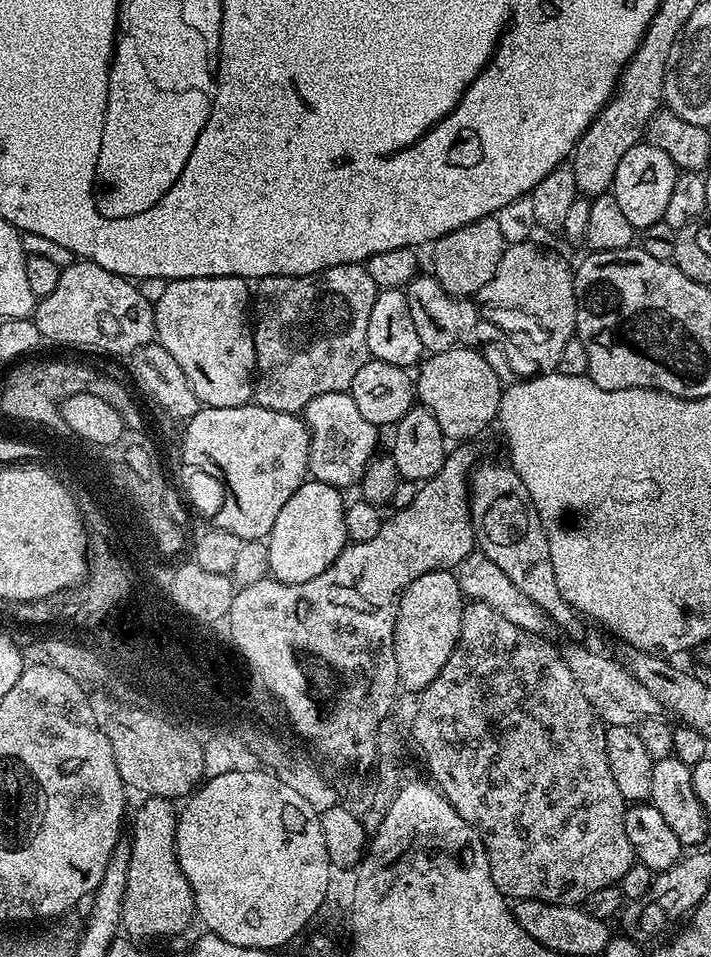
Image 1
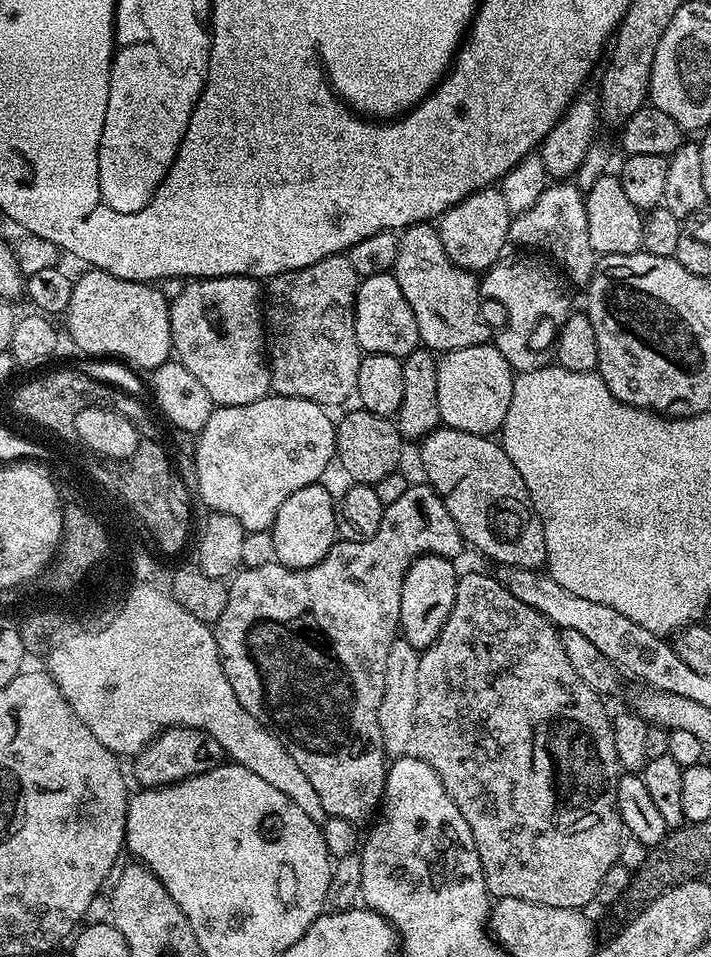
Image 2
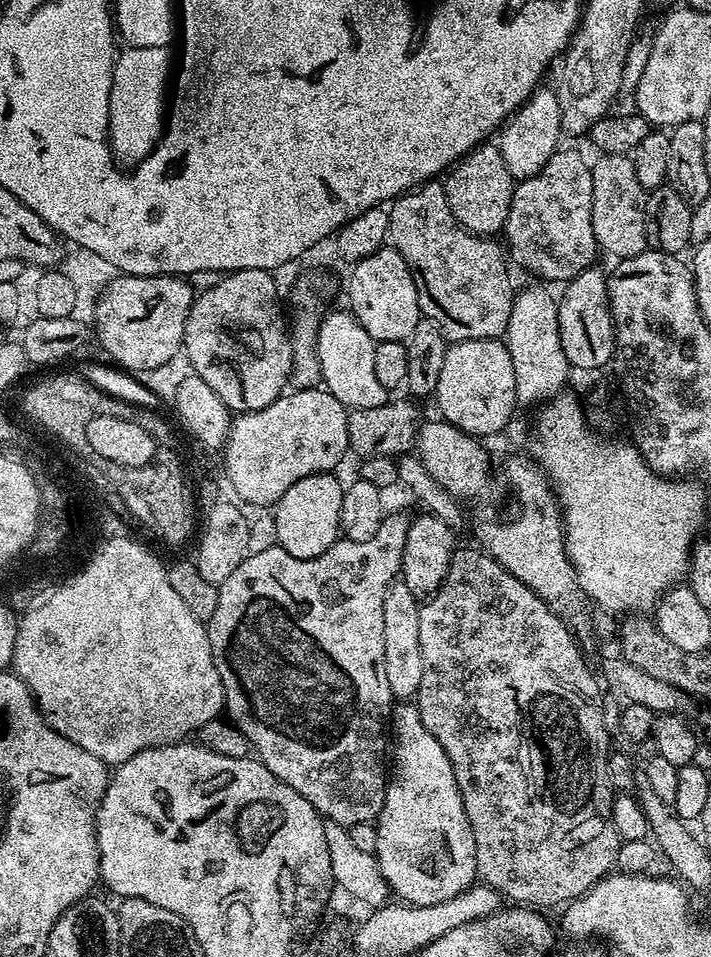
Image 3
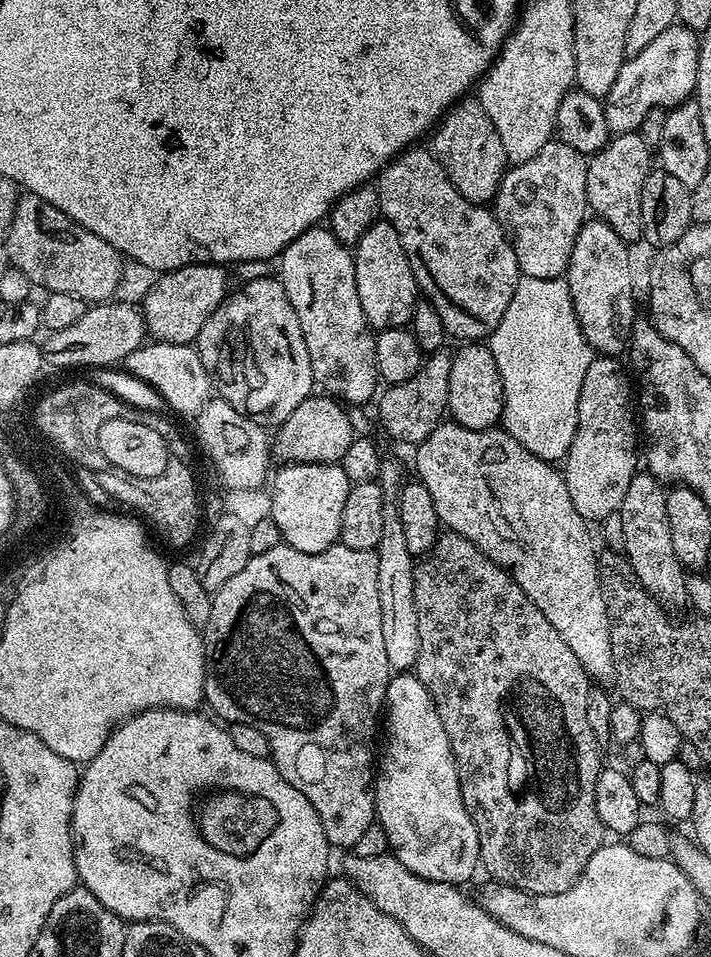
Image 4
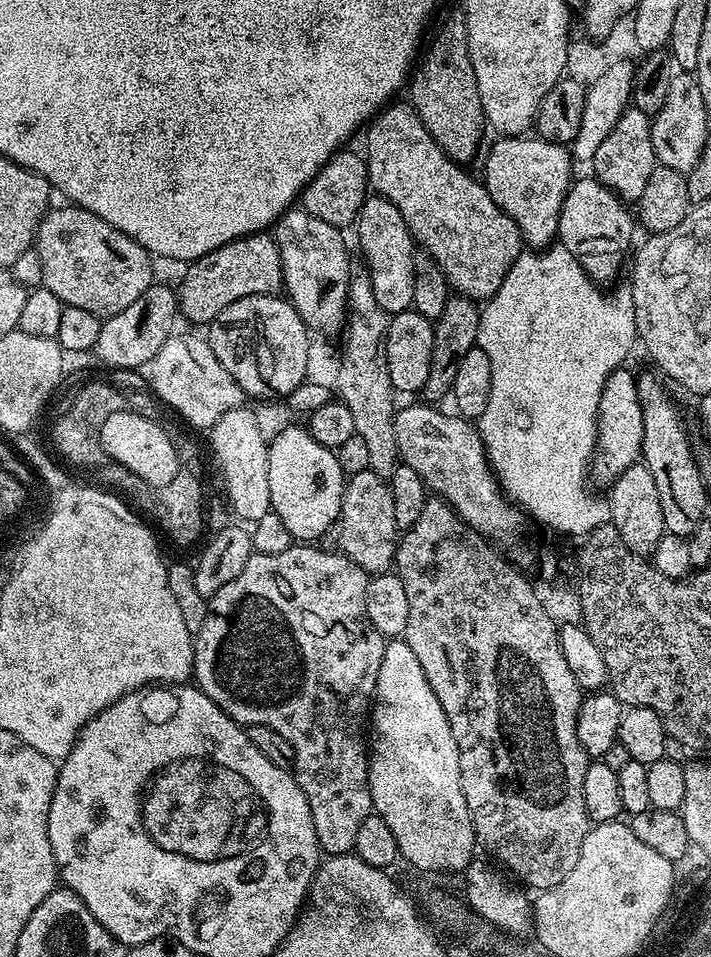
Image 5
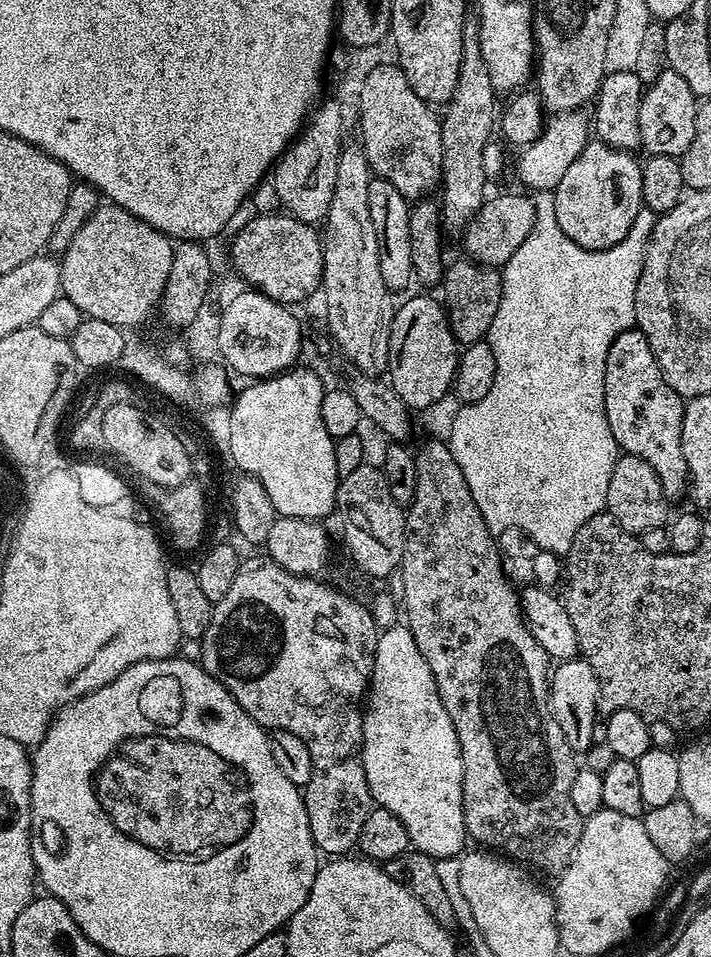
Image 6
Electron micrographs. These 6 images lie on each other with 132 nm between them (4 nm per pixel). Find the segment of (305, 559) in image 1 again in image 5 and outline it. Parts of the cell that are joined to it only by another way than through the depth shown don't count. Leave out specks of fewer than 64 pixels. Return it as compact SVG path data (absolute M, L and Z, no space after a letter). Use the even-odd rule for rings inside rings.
M307 427L284 428L276 437L271 437L268 446L268 465L270 466L270 502L272 511L282 518L286 530L290 530L293 541L316 542L319 536L333 531L334 525L340 519L340 507L344 497L345 475L342 466L338 466L338 458L333 449L322 446L312 437Z

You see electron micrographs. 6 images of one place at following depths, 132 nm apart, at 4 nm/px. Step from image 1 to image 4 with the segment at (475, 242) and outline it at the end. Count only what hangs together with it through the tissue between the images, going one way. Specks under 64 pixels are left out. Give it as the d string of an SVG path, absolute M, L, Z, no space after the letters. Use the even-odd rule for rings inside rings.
M479 99L457 100L436 125L431 140L432 155L436 157L450 182L454 182L462 198L483 205L496 199L499 184L510 165L506 150L502 147L502 138L498 138L498 130L494 130L494 122L490 122L490 114L486 114Z

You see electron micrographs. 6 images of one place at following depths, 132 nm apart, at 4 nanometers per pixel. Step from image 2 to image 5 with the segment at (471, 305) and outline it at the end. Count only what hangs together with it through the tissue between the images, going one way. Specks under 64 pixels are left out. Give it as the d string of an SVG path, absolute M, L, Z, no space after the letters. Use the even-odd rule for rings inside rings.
M389 103L372 117L367 125L368 182L371 191L377 196L385 196L394 206L398 206L398 214L406 222L413 241L425 248L427 255L442 270L448 280L449 289L461 296L469 296L477 302L487 302L502 286L510 266L522 251L522 239L518 226L512 217L508 217L502 209L495 205L493 198L479 179L467 176L465 169L444 153L442 146L430 138L430 130L422 126L415 108L407 103Z

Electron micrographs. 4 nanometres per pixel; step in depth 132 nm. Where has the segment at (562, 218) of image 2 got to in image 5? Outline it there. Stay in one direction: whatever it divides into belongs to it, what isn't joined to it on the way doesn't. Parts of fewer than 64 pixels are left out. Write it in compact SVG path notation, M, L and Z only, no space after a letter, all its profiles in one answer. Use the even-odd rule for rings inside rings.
M538 136L501 137L484 162L482 183L495 205L515 220L521 239L533 249L549 247L557 237L562 202L574 179L574 161L565 146Z

